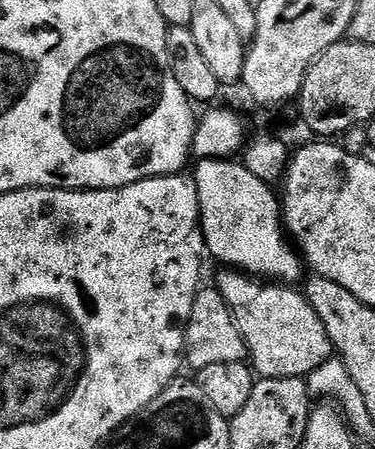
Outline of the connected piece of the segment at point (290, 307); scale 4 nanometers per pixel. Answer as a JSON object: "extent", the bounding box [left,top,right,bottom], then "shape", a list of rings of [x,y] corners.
{"extent":[216,271,334,378],"shape":[[[222,271],[216,282],[219,295],[230,308],[232,319],[246,344],[249,364],[259,378],[307,378],[320,363],[334,353],[334,345],[324,331],[324,323],[312,311],[305,296],[297,288],[282,283],[251,279],[241,271]]]}

